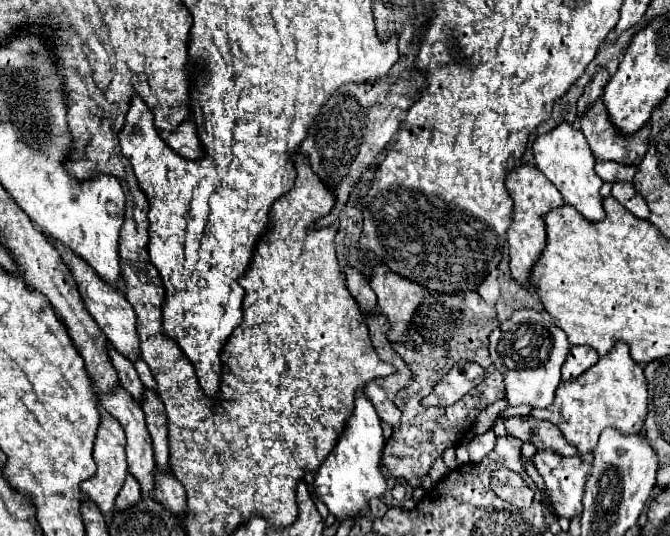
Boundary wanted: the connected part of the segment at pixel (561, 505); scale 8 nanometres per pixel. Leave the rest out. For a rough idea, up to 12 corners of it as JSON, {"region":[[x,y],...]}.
{"region":[[536,452],[552,506],[560,518],[582,514],[592,454]]}

